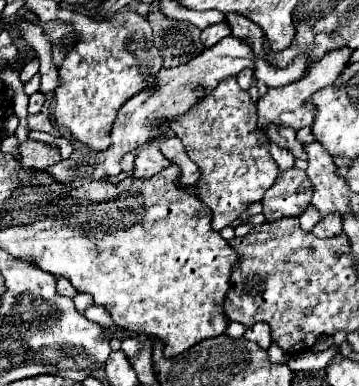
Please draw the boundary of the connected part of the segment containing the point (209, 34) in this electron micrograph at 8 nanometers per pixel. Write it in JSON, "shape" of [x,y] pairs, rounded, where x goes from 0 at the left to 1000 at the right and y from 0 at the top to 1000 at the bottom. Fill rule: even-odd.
{"shape":[[[602,60],[602,65],[585,65],[585,70],[574,70],[574,75],[563,80],[557,106],[563,106],[574,122],[585,122],[585,117],[602,117],[602,111],[607,111],[613,101],[624,101],[630,91],[641,91],[635,60]]]}

